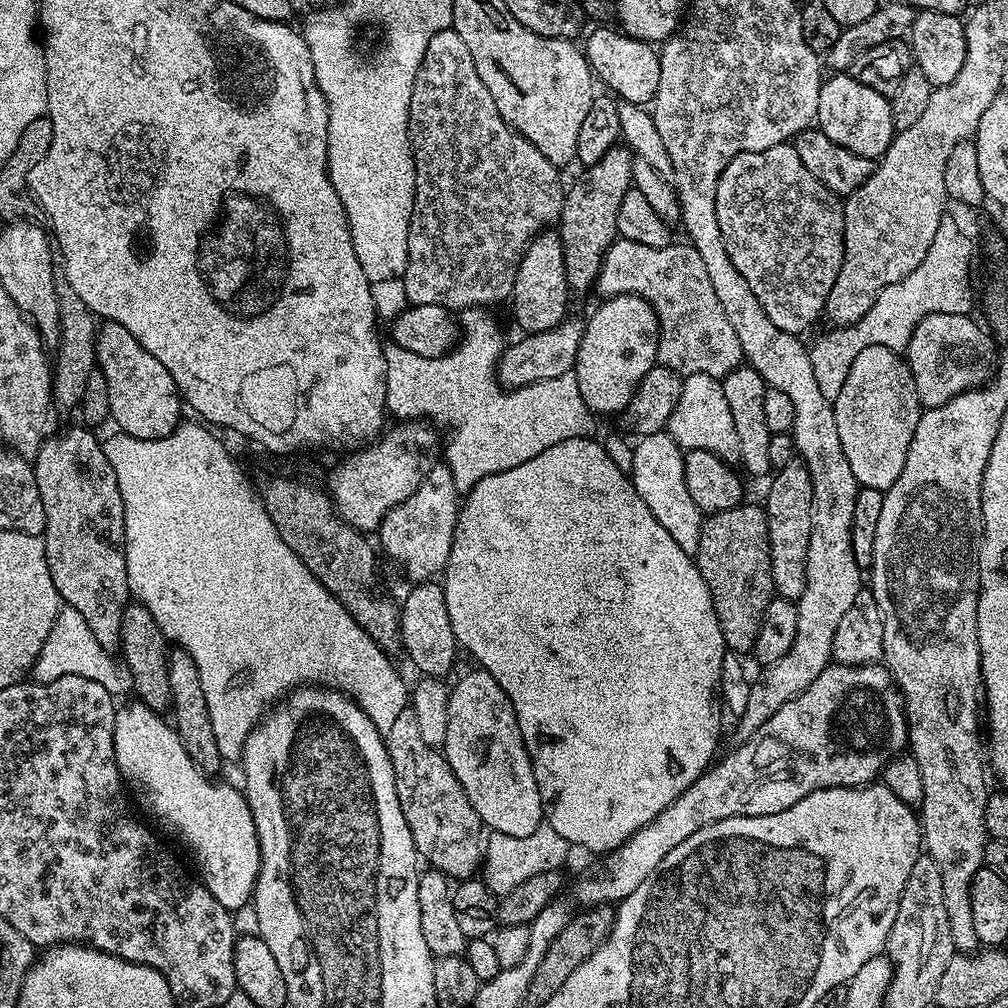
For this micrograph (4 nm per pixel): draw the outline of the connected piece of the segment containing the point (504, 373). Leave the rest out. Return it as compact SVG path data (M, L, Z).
M565 318L558 326L545 332L533 332L521 335L507 345L500 354L498 367L495 369L497 381L505 389L530 386L534 382L542 382L550 378L558 378L562 374L572 372L576 367L578 346L582 344L585 321Z

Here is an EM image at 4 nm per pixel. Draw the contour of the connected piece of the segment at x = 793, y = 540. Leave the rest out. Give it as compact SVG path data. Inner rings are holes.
M799 458L775 469L771 480L772 485L768 488L768 497L762 500L762 507L768 523L772 586L779 599L796 602L802 590L806 590L806 554L810 550L812 525L812 483L803 460Z

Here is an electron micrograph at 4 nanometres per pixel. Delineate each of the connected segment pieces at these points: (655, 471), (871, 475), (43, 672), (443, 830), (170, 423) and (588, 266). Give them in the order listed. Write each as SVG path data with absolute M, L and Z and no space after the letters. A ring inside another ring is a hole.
M666 430L641 436L633 447L633 468L630 473L634 490L638 490L638 498L650 506L650 514L658 518L658 523L668 531L670 538L682 546L689 554L698 550L698 538L702 534L705 513L694 506L694 498L690 498L690 490L686 490L684 477L685 449L674 442L674 438Z
M866 346L854 358L854 366L850 366L846 382L842 382L842 394L838 394L834 407L838 438L857 485L881 490L894 486L898 474L902 474L906 450L910 450L910 438L914 438L914 426L918 426L922 411L907 359L886 346Z
M64 606L61 607L50 634L46 634L46 642L42 642L42 650L34 662L30 676L37 684L54 682L63 676L90 678L90 682L99 682L106 686L106 690L114 698L121 698L120 696L129 695L133 691L132 679L128 669L112 655L109 649L101 646L98 638L94 638L94 634L90 634L90 626L86 626L82 614L78 614L78 610Z
M411 710L398 714L383 737L390 766L394 766L394 786L402 806L402 818L406 818L406 826L410 826L417 857L453 881L475 877L481 871L486 847L482 836L480 840L482 825L474 806L470 806L470 798L466 798L466 790L462 790L458 778L454 778L454 770L450 770L443 751L422 740Z
M109 320L97 327L96 368L106 378L106 386L110 390L110 410L112 411L110 420L111 423L117 424L115 427L119 431L134 438L157 440L166 438L176 429L176 425L181 423L182 397L176 388L174 378L170 378L170 370L166 370L166 366L162 366L162 362L158 362L158 358L154 358L154 354L150 354L150 350L146 350L146 346L142 346L142 342L138 342L138 338L130 334L130 330L126 330L126 326Z
M627 147L611 148L598 158L598 162L583 169L584 173L577 178L576 184L567 185L558 231L560 244L564 247L566 282L573 293L584 292L595 285L606 250L617 239L616 211L626 190L633 187L633 159L633 153Z

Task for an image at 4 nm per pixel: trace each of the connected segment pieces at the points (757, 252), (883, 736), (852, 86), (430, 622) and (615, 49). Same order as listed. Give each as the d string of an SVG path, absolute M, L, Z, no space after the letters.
M785 142L778 146L770 146L770 150L743 152L734 157L726 166L726 170L722 170L722 174L718 178L716 209L718 210L718 230L722 230L722 242L726 246L726 254L730 254L730 262L734 262L738 274L742 274L742 278L746 278L746 286L750 286L750 290L754 290L754 298L758 298L762 310L766 310L766 318L770 318L770 322L774 322L774 326L778 326L778 330L804 334L804 331L816 319L821 319L824 303L830 294L830 286L834 286L834 278L838 278L838 270L842 266L842 258L844 257L844 205L841 197L836 196L830 190L826 190L826 186L822 186L822 182L818 182L818 178L814 178L814 174L810 174L810 170L806 170L806 166L802 166L802 158L798 158L796 147Z
M833 662L829 664L826 670L822 670L822 674L818 674L818 678L814 678L814 682L810 682L810 686L806 686L804 692L799 692L793 700L786 702L786 706L782 706L782 710L774 710L774 714L770 714L767 722L749 740L737 743L737 745L737 748L725 760L717 759L709 767L708 771L700 775L677 800L670 802L670 806L666 806L666 810L662 810L662 814L658 814L646 826L639 828L622 846L618 846L614 851L601 855L597 859L600 860L597 864L590 865L573 882L572 892L576 895L576 900L580 903L580 906L595 906L598 904L615 905L630 894L634 894L634 890L638 890L638 886L642 886L642 882L646 882L646 878L650 878L650 874L654 874L654 870L658 870L658 862L662 862L662 858L666 858L666 854L670 854L670 850L674 850L674 846L679 846L681 842L686 842L686 838L690 838L690 834L702 830L702 826L713 824L719 820L725 820L731 816L765 816L766 814L778 814L782 810L794 806L794 802L798 802L802 798L806 798L812 795L812 793L817 792L819 788L859 788L873 783L883 773L889 760L901 755L908 748L908 718L904 711L904 698L900 695L900 687L897 686L892 675L888 673L883 663L837 664Z
M832 74L821 83L818 94L818 110L815 123L821 132L826 134L838 146L846 146L846 150L854 150L854 154L862 154L879 158L890 146L894 129L892 126L891 99L878 90L870 90L870 86L862 86L847 74Z
M420 582L408 592L400 609L400 643L402 652L412 659L418 673L425 677L444 678L456 664L458 645L450 626L450 613L446 610L446 594L436 582Z
M596 28L588 37L583 37L582 51L592 68L592 75L599 83L601 80L608 84L607 91L617 101L651 105L658 90L658 77L662 74L659 51L649 41L625 36L623 31L613 28Z

